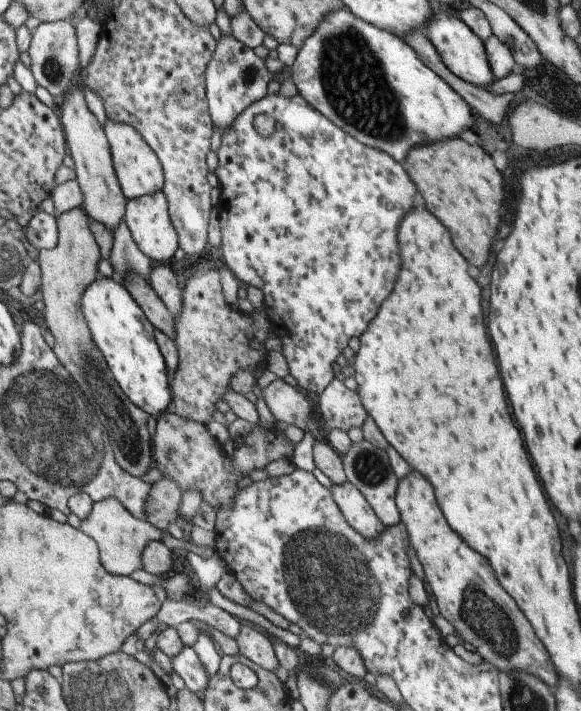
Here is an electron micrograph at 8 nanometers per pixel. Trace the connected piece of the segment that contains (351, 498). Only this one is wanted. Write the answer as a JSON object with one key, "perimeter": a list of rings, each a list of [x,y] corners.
{"perimeter":[[[347,481],[343,484],[332,484],[330,492],[339,512],[353,530],[365,536],[367,540],[381,538],[387,528],[381,524],[367,500],[353,484]]]}

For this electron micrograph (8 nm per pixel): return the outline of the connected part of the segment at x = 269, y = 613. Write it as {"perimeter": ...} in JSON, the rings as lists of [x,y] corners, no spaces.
{"perimeter":[[[226,574],[221,576],[214,587],[223,598],[244,608],[249,608],[253,612],[257,612],[268,622],[271,622],[273,626],[284,630],[289,628],[289,623],[282,616],[275,614],[271,608],[267,608],[263,603],[257,602],[257,600],[253,600],[251,596],[248,596],[233,575]]]}

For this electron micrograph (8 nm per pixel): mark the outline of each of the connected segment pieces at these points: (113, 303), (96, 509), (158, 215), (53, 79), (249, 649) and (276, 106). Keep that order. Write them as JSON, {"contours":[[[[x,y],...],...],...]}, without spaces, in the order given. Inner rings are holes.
{"contours":[[[[99,275],[83,290],[79,304],[85,324],[91,332],[91,340],[99,348],[123,394],[147,416],[163,414],[172,399],[169,396],[166,366],[154,339],[154,328],[129,292],[115,278]]],[[[105,498],[92,502],[89,516],[84,518],[79,525],[79,530],[89,535],[98,546],[98,560],[101,566],[105,568],[109,574],[129,576],[135,570],[141,570],[141,553],[143,547],[151,541],[160,541],[163,532],[153,528],[151,524],[143,520],[139,520],[123,506],[119,500]]],[[[162,191],[128,199],[124,206],[122,220],[128,228],[131,238],[147,258],[156,263],[165,263],[174,256],[178,247],[178,238],[169,220],[167,202]]],[[[71,21],[40,23],[32,31],[29,48],[26,51],[31,60],[29,70],[36,86],[45,88],[56,101],[62,100],[78,68],[74,24]]],[[[246,622],[241,625],[235,642],[238,654],[243,655],[253,664],[273,672],[279,663],[275,658],[274,648],[269,636],[256,626]]],[[[265,94],[263,98],[251,102],[239,116],[235,116],[233,124],[222,133],[219,147],[215,150],[217,156],[217,167],[214,174],[218,182],[218,217],[220,230],[221,265],[225,266],[232,273],[238,283],[255,286],[263,294],[262,306],[271,324],[273,334],[281,342],[281,354],[285,358],[289,373],[297,386],[305,392],[321,394],[323,389],[331,382],[333,373],[331,364],[341,354],[341,350],[347,346],[349,338],[357,338],[367,328],[369,320],[375,316],[379,304],[389,296],[397,272],[399,272],[399,248],[395,242],[397,226],[401,218],[411,212],[413,208],[413,196],[415,188],[409,180],[401,163],[393,160],[380,150],[365,146],[351,138],[342,128],[337,128],[330,120],[327,120],[320,112],[317,112],[310,104],[307,104],[298,94],[291,97],[284,97],[279,94]],[[267,114],[273,122],[273,134],[263,138],[253,128],[253,116]]]]}

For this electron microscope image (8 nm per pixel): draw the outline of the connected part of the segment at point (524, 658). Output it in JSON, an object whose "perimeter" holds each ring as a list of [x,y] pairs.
{"perimeter":[[[410,470],[409,474],[398,479],[394,499],[400,522],[405,527],[410,547],[420,564],[422,580],[435,597],[439,615],[453,626],[461,642],[499,672],[523,670],[525,674],[531,674],[553,688],[555,672],[551,670],[547,652],[535,638],[529,622],[523,618],[513,600],[499,588],[487,560],[467,548],[467,544],[457,534],[453,534],[441,510],[437,508],[431,486],[427,486],[423,476]]]}

